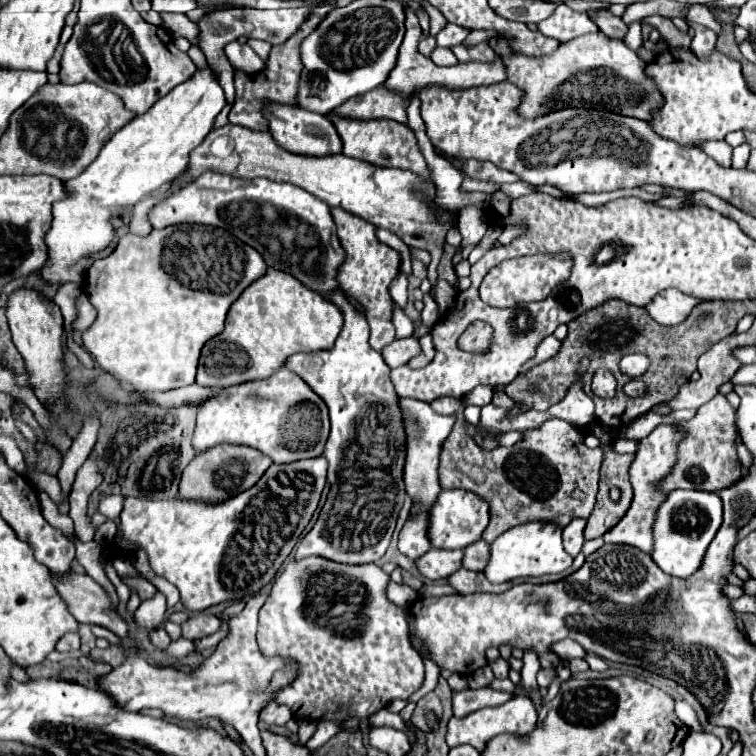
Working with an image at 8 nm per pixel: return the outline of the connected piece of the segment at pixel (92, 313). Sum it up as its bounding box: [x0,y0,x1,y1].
[72,294,96,332]

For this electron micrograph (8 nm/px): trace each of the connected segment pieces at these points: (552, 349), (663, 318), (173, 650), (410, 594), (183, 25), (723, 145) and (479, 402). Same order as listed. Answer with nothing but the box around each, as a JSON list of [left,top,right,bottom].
[[526,336,560,370],[646,288,700,326],[165,637,194,658],[386,580,416,606],[162,12,198,44],[702,140,732,166],[464,386,492,406]]

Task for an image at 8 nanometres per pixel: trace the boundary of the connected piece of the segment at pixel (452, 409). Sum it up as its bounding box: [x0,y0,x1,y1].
[430,397,465,427]

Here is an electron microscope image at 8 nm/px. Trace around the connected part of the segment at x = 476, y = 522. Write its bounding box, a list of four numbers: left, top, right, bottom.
[426,490,488,548]

